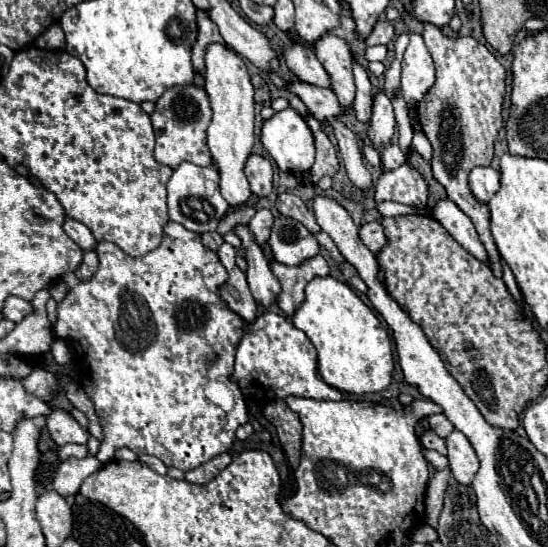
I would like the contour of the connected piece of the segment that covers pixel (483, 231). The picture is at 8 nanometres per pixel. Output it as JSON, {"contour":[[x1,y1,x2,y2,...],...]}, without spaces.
{"contour":[[423,23,423,39,437,67,437,81,417,103,417,119,433,147,433,175,445,187,447,197,473,221,479,239,487,247,491,269,501,277,501,263,489,231,489,207,479,203,467,187,467,175,477,165,491,165,493,141,503,125,501,109,505,99,505,67,473,37,451,39,433,23]]}

